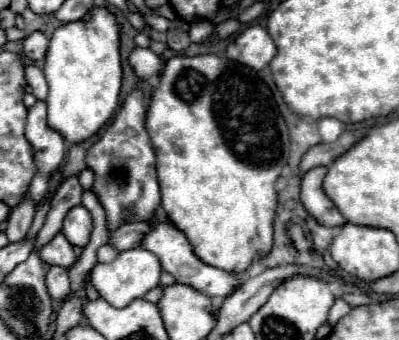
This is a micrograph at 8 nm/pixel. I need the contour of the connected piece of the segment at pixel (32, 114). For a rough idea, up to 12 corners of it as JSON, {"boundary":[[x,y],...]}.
{"boundary":[[46,102],[28,110],[26,140],[36,174],[28,192],[40,202],[64,164],[66,142],[46,124]]}

